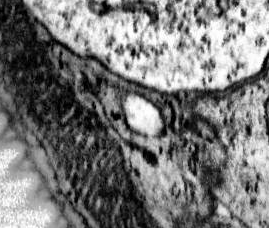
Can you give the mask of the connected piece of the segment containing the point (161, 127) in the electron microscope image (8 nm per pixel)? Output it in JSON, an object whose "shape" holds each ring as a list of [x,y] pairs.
{"shape":[[[118,90],[118,92],[124,120],[132,132],[148,138],[164,136],[166,124],[160,114],[160,108],[154,102],[132,90]]]}

